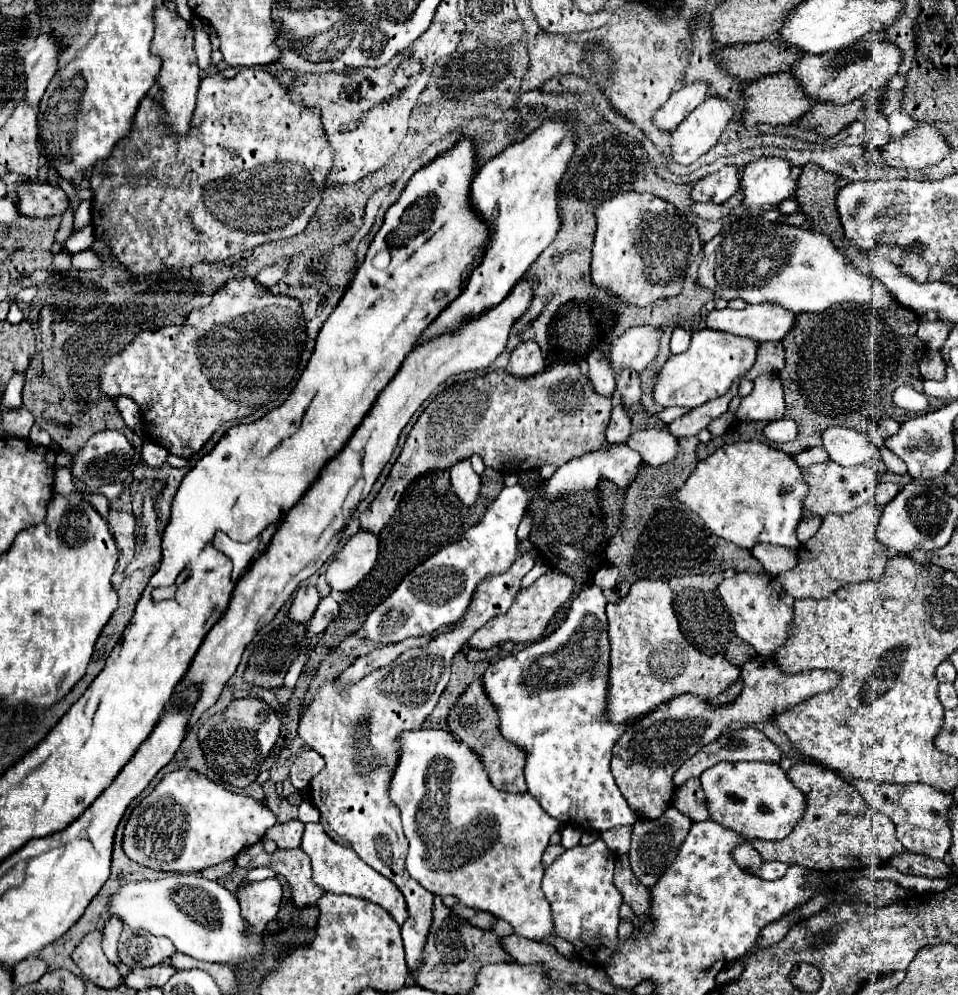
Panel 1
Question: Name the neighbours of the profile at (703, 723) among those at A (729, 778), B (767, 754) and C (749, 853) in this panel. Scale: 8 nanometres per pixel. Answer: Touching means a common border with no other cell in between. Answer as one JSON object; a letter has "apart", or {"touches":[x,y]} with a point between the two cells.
{"A":"apart","B":{"touches":[691,757]},"C":"apart"}

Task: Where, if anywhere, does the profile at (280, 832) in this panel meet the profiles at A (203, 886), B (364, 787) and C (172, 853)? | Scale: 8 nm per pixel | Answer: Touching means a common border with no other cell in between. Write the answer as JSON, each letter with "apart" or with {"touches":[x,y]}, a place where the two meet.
{"A":"apart","B":"apart","C":{"touches":[268,829]}}

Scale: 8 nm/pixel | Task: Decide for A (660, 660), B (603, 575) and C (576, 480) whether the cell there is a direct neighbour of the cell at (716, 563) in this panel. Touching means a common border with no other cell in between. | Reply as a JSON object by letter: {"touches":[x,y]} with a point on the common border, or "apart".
{"A":{"touches":[644,578]},"B":{"touches":[617,574]},"C":{"touches":[634,477]}}

